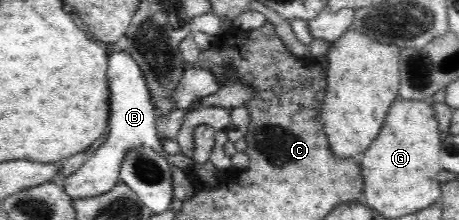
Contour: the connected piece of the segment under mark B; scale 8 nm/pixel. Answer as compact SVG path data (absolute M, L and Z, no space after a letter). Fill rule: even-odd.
M117 52L109 58L109 70L111 74L111 106L110 120L108 122L109 136L105 139L99 148L79 167L79 170L73 171L67 176L61 185L64 186L66 193L73 199L91 198L109 192L120 182L120 170L125 156L129 150L135 150L139 146L148 146L153 151L167 159L169 163L183 170L183 166L193 166L195 164L192 158L184 154L167 154L163 150L159 140L159 131L155 129L155 104L150 98L150 92L146 83L145 74L142 73L142 67L135 62L135 59L129 52Z

